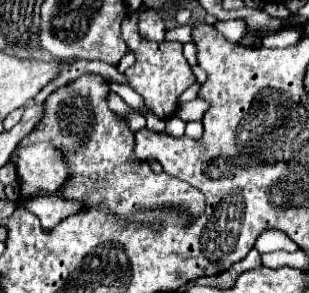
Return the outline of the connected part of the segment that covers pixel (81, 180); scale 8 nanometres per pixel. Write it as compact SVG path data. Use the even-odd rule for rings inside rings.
M84 74L46 98L42 120L20 142L18 148L38 142L54 144L54 148L62 152L64 164L68 168L66 182L54 194L66 200L80 200L82 210L104 204L126 224L134 222L134 214L140 208L144 212L174 210L180 216L186 212L190 222L204 214L204 194L200 194L190 184L168 176L166 172L154 174L148 162L134 158L134 132L110 112L106 104L106 84L98 74Z

